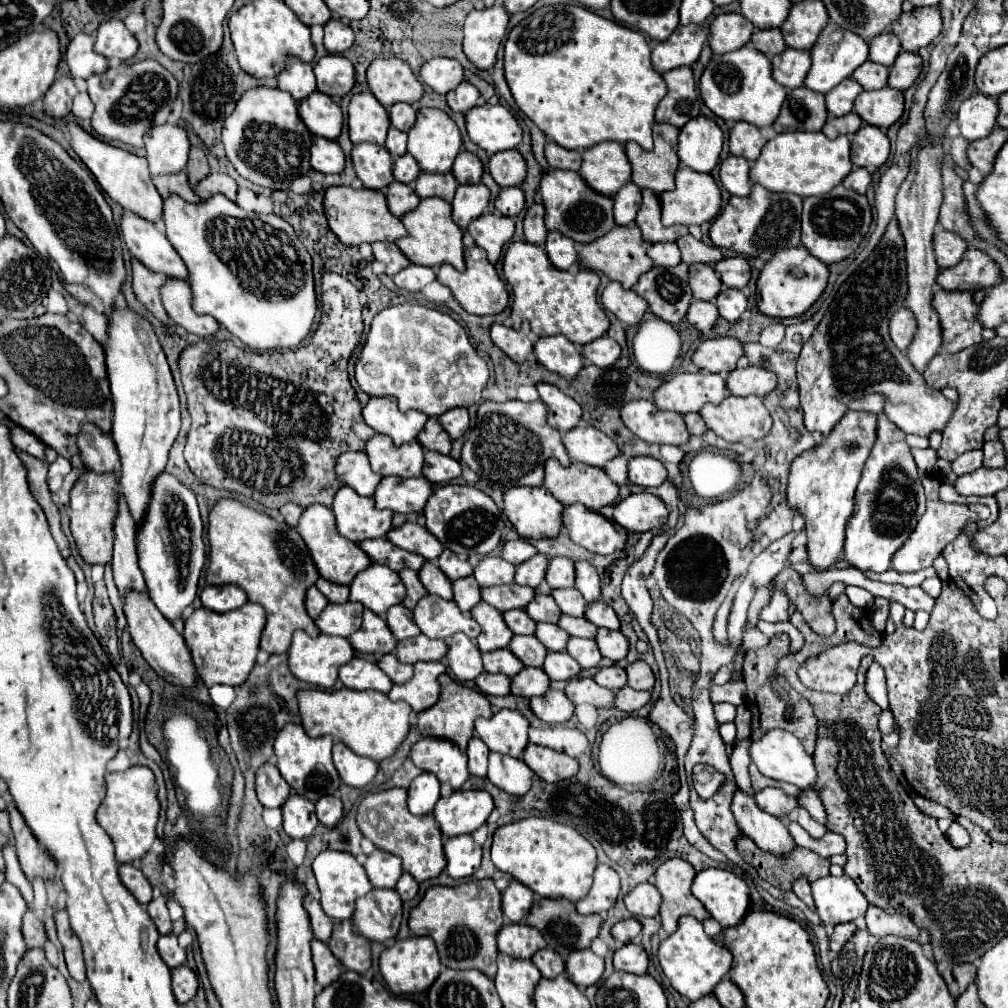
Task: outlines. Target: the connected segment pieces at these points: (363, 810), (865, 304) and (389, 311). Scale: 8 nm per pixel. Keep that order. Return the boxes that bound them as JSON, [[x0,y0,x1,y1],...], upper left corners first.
[[356,788,446,882],[798,218,956,436],[354,304,488,416]]

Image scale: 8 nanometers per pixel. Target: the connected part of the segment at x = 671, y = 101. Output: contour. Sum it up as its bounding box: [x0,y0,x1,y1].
[654,66,700,128]

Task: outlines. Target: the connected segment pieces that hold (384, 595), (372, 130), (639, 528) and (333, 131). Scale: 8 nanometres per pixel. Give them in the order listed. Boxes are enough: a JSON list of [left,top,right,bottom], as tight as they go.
[[350,564,406,616],[348,92,390,144],[612,492,668,532],[298,92,342,140]]

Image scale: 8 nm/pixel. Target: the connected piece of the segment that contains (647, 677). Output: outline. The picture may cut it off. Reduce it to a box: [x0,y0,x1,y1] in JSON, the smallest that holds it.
[626,660,654,690]

